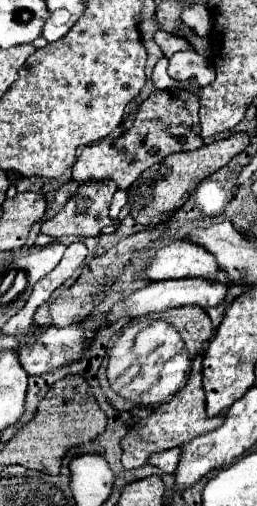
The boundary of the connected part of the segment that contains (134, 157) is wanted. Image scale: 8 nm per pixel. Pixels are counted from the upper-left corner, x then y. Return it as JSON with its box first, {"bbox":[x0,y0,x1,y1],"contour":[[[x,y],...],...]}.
{"bbox":[72,88,204,190],"contour":[[[168,88],[158,90],[148,100],[142,102],[136,114],[134,126],[120,138],[104,138],[92,146],[86,146],[72,166],[72,180],[78,184],[90,180],[114,180],[122,190],[126,190],[146,168],[164,160],[172,152],[188,152],[200,148],[204,142],[198,136],[198,96],[188,90]]]}

